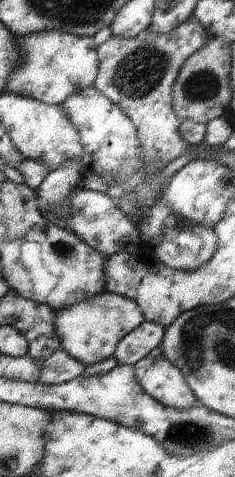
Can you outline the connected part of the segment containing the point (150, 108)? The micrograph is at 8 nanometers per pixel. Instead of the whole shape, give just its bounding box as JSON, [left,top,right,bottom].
[94,18,213,172]

